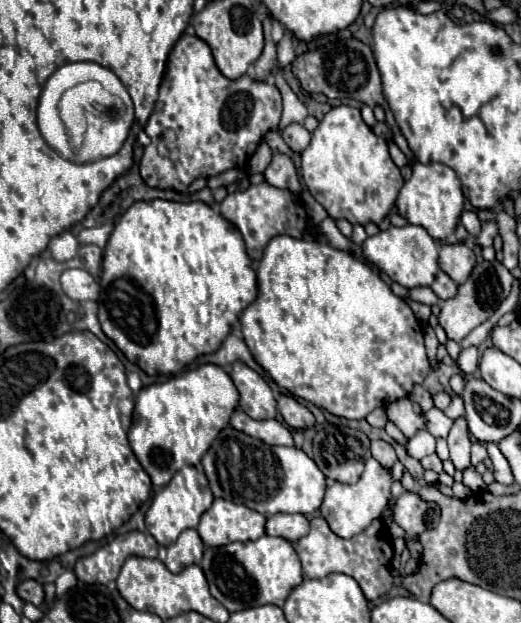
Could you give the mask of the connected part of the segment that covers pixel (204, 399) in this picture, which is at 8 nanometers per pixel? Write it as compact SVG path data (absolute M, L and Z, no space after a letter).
M201 364L171 376L167 382L143 386L135 396L129 444L155 486L165 486L183 466L195 466L217 434L229 424L239 404L239 392L229 374L217 364Z

